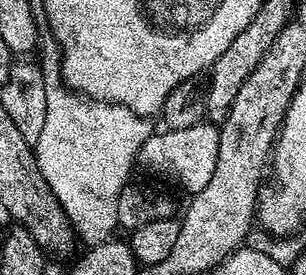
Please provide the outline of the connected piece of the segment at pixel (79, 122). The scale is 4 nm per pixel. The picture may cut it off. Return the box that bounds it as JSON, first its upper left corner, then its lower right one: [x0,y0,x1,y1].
[34,33,154,245]

